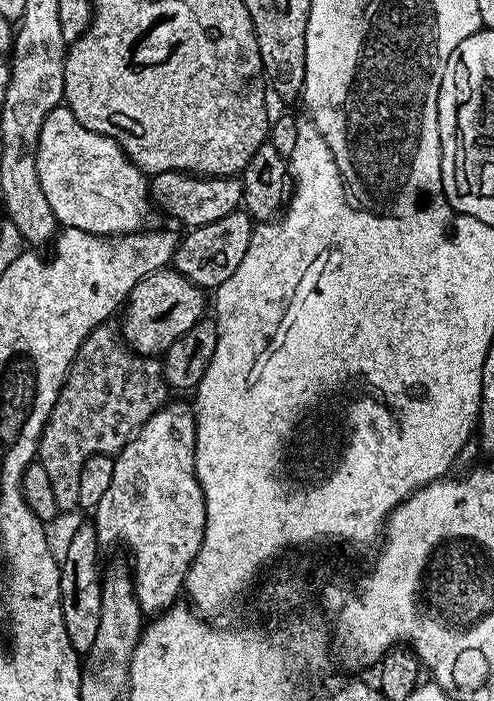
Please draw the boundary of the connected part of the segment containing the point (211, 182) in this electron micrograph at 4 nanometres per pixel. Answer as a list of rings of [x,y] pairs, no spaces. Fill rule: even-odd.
[[[166,170],[165,172],[155,173],[150,180],[150,195],[152,203],[157,209],[160,208],[168,216],[173,216],[180,224],[185,224],[185,229],[191,230],[198,226],[210,226],[210,222],[218,222],[218,218],[226,218],[226,214],[237,211],[244,203],[244,181],[236,176],[198,176],[194,172],[175,172],[174,170]]]

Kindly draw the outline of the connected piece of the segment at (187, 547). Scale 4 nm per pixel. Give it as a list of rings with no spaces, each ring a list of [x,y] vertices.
[[[169,402],[164,407],[159,408],[152,417],[148,419],[136,432],[136,435],[128,441],[126,447],[120,449],[114,456],[114,479],[110,481],[109,488],[106,489],[106,495],[102,498],[102,502],[98,502],[98,506],[94,510],[94,523],[96,525],[96,539],[101,545],[116,544],[119,540],[125,540],[132,547],[131,563],[134,565],[134,579],[136,587],[136,598],[140,603],[141,610],[144,614],[159,614],[165,608],[171,608],[177,603],[176,595],[181,595],[182,589],[186,584],[186,577],[192,568],[194,558],[198,554],[198,550],[202,546],[202,538],[206,530],[206,502],[202,494],[202,486],[196,477],[196,467],[194,466],[194,454],[196,453],[196,414],[191,407],[188,408],[184,404],[175,404]]]

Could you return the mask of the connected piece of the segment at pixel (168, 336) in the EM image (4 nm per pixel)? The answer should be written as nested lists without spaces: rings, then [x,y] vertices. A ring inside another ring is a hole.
[[[171,266],[160,268],[154,274],[142,278],[142,282],[138,282],[138,286],[134,286],[134,290],[129,294],[122,312],[124,343],[142,356],[159,357],[167,352],[170,345],[178,342],[178,338],[182,338],[182,334],[186,334],[190,326],[205,319],[204,296],[205,289],[187,280]]]

